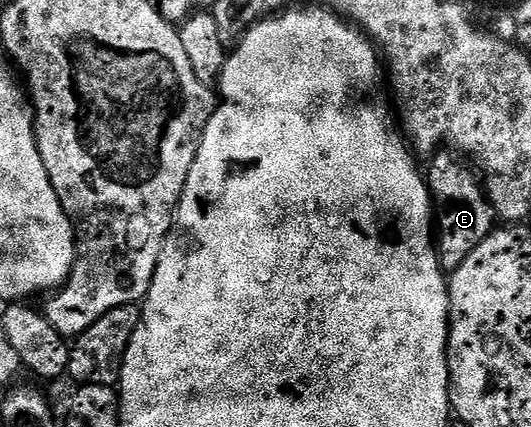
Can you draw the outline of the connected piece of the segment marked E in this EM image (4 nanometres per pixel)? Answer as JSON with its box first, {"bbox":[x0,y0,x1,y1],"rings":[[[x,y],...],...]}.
{"bbox":[427,151,495,271],"rings":[[[438,151],[432,154],[430,161],[433,162],[427,168],[427,180],[435,210],[435,248],[441,268],[452,271],[493,232],[495,214],[484,188],[479,184],[478,174],[456,152]]]}

